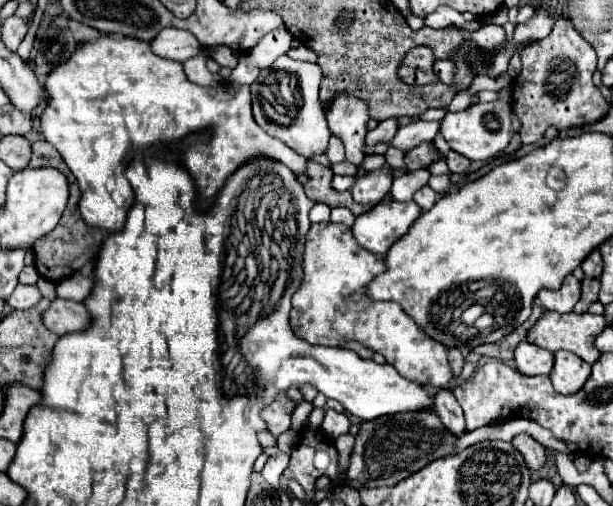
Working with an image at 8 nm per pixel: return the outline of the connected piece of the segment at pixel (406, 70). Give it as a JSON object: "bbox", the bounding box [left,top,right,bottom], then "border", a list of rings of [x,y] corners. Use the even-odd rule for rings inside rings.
{"bbox":[398,45,438,85],"border":[[[418,45],[418,47],[410,49],[410,53],[404,57],[398,73],[400,73],[402,81],[406,81],[410,85],[436,83],[438,81],[438,75],[432,69],[434,61],[436,61],[436,57],[434,57],[432,47]]]}

